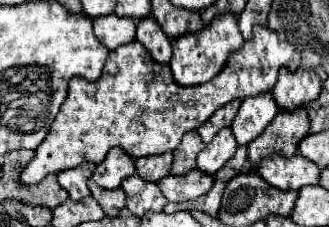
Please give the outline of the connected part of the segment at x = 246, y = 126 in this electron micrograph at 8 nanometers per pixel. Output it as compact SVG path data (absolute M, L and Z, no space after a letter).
M271 93L269 95L261 95L261 97L247 97L233 123L231 123L231 131L233 137L237 141L237 145L247 145L251 141L255 141L265 127L273 121L273 117L279 113L277 103L273 101Z

